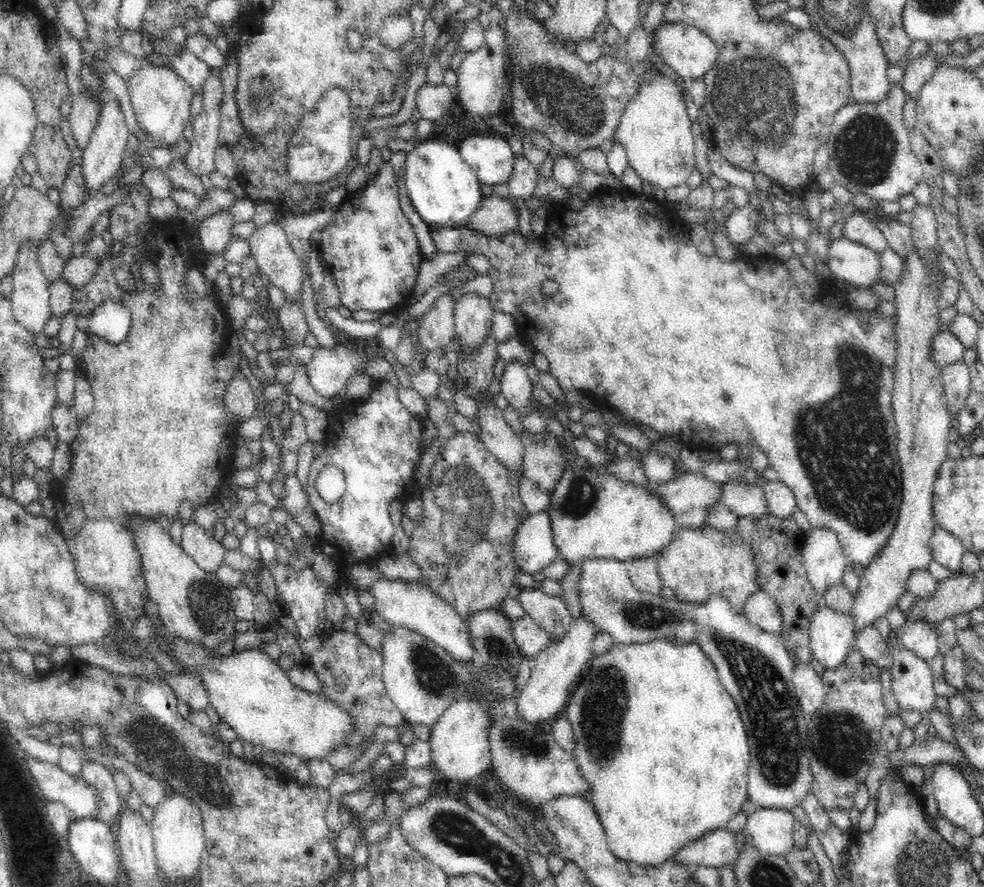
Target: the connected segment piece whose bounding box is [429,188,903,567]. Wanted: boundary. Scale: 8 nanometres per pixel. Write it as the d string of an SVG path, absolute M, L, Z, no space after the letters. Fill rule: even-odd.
M607 188L608 198L589 198L584 201L584 206L581 211L572 211L569 209L559 210L556 212L556 218L548 220L547 223L550 224L550 228L546 227L546 234L541 236L532 236L531 238L525 237L522 233L518 231L509 232L506 236L502 238L488 238L480 233L476 233L468 227L464 226L462 228L443 228L438 229L438 227L429 227L429 232L431 233L431 238L433 239L433 244L435 245L436 251L443 250L444 252L458 252L458 250L465 250L466 252L472 253L484 253L490 259L491 267L487 272L493 282L493 289L491 292L490 302L497 312L504 312L510 314L514 319L514 324L516 327L516 334L520 342L524 346L533 345L534 352L541 351L547 358L549 362L549 372L556 378L560 388L563 391L570 390L586 390L586 392L592 392L598 396L598 404L602 404L600 410L617 410L622 414L624 418L634 421L640 426L649 426L652 430L660 433L660 435L677 437L683 443L694 448L704 448L709 450L719 450L722 444L736 444L736 446L744 446L747 442L752 442L755 448L752 450L760 450L763 454L766 454L768 458L768 465L773 469L778 479L782 481L786 486L792 489L797 500L797 508L806 513L806 516L810 522L810 525L818 528L826 528L832 530L832 532L838 535L840 540L840 545L842 545L843 553L850 558L851 564L861 565L864 567L868 564L869 559L880 550L881 546L889 540L892 535L893 529L896 525L896 518L899 514L899 506L903 501L903 477L901 470L901 463L898 453L898 434L895 425L895 413L892 405L893 392L895 388L895 368L896 368L896 351L897 351L897 340L898 332L896 330L897 324L895 317L884 316L881 312L876 310L869 312L866 310L860 310L851 301L838 301L838 290L833 288L833 285L827 281L822 281L822 291L816 296L815 300L806 300L804 296L800 293L800 290L796 287L794 283L794 277L788 275L788 270L786 265L780 260L756 260L756 258L749 258L748 254L740 253L736 257L736 260L732 262L723 262L715 254L712 256L703 256L702 253L698 251L698 248L692 244L690 239L690 229L689 225L684 222L674 211L671 204L665 202L656 202L654 200L646 200L645 196L622 196L622 194L612 194L610 188ZM546 278L552 278L557 282L558 292L555 292L552 296L544 297L542 295L542 284Z

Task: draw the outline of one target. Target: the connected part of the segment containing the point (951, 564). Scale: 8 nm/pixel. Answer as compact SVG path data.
M936 526L931 547L933 559L951 571L952 574L958 574L962 556L967 551L961 541L944 528Z

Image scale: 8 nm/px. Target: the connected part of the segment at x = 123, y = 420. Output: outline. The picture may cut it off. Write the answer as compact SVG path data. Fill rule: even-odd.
M140 182L131 189L125 199L128 204L122 204L126 210L114 212L114 234L111 234L114 240L125 242L124 248L119 254L108 254L99 261L96 274L88 284L79 293L74 292L71 305L78 315L86 316L103 302L120 302L124 291L116 283L114 270L122 264L128 265L140 279L139 262L150 261L158 267L160 282L138 285L132 298L127 300L132 308L134 326L122 342L112 344L95 334L87 334L82 371L93 393L93 410L79 420L78 436L68 444L73 457L70 474L61 483L56 483L51 495L56 508L54 520L62 529L69 551L75 557L79 580L88 588L104 589L115 598L115 608L118 608L119 619L123 620L123 628L126 629L132 628L136 619L144 615L148 591L144 584L140 553L136 550L133 532L125 517L129 513L156 519L164 515L172 522L177 518L184 500L191 502L199 514L214 496L214 490L234 470L232 447L236 430L236 418L228 411L224 400L228 384L218 380L214 366L214 359L225 354L232 332L225 306L213 300L216 286L211 281L206 282L206 296L193 305L182 297L186 272L194 267L202 271L206 260L204 252L195 248L189 240L192 226L186 226L176 218L167 223L160 222L150 215L149 204L153 196L149 188ZM158 230L162 230L160 245L156 245L156 236L152 233Z

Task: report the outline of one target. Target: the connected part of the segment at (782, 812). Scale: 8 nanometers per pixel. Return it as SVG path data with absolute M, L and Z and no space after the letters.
M757 807L754 812L747 815L747 823L742 830L745 842L756 848L762 854L784 857L793 849L793 832L797 820L792 812L786 808Z

